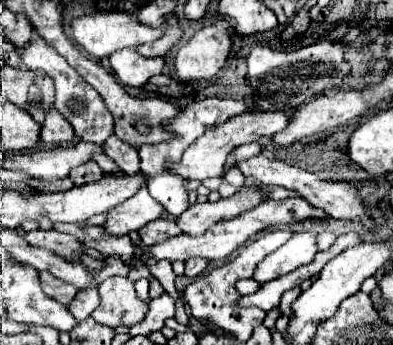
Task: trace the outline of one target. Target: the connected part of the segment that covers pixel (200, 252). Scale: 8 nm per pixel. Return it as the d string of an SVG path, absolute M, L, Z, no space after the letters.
M288 198L288 200L280 200L280 202L274 202L274 200L260 202L260 206L256 206L252 210L246 210L244 214L238 214L236 218L218 222L216 226L212 226L210 230L206 230L200 236L180 234L176 238L170 238L170 240L164 240L164 242L154 244L144 254L144 260L146 258L154 258L154 260L168 260L168 262L176 262L176 260L186 262L188 258L194 258L194 256L200 256L200 258L206 258L206 260L222 260L226 256L230 256L246 240L250 240L256 232L262 232L264 228L270 228L270 226L290 226L294 222L304 222L308 218L324 218L324 212L312 208L302 198Z

